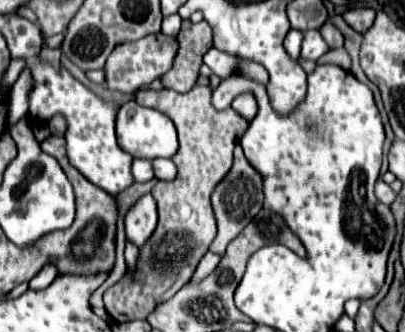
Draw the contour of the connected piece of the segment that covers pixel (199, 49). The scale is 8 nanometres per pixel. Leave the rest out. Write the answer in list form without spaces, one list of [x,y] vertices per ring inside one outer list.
[[[183,21],[183,27],[181,27],[181,33],[177,35],[177,41],[179,41],[179,51],[175,55],[173,67],[161,77],[161,81],[163,81],[165,89],[173,89],[177,93],[187,93],[197,83],[199,69],[203,65],[203,55],[213,47],[213,43],[211,43],[211,29],[209,29],[209,25],[205,25],[205,21],[197,23],[197,25],[193,25],[191,21]]]

